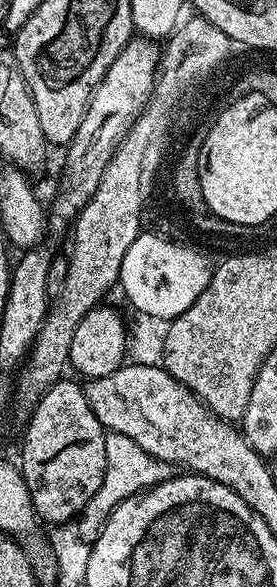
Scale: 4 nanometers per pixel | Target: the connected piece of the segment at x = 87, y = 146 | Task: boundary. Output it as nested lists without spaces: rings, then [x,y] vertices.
[[[134,36],[115,56],[111,68],[103,76],[103,80],[95,88],[89,101],[83,122],[79,124],[79,132],[69,142],[65,154],[65,175],[61,178],[61,191],[51,206],[51,226],[61,230],[72,223],[81,209],[93,199],[95,188],[99,188],[99,180],[103,180],[103,172],[107,164],[115,156],[116,150],[135,124],[152,94],[154,79],[158,75],[162,51],[156,41],[144,36]]]

